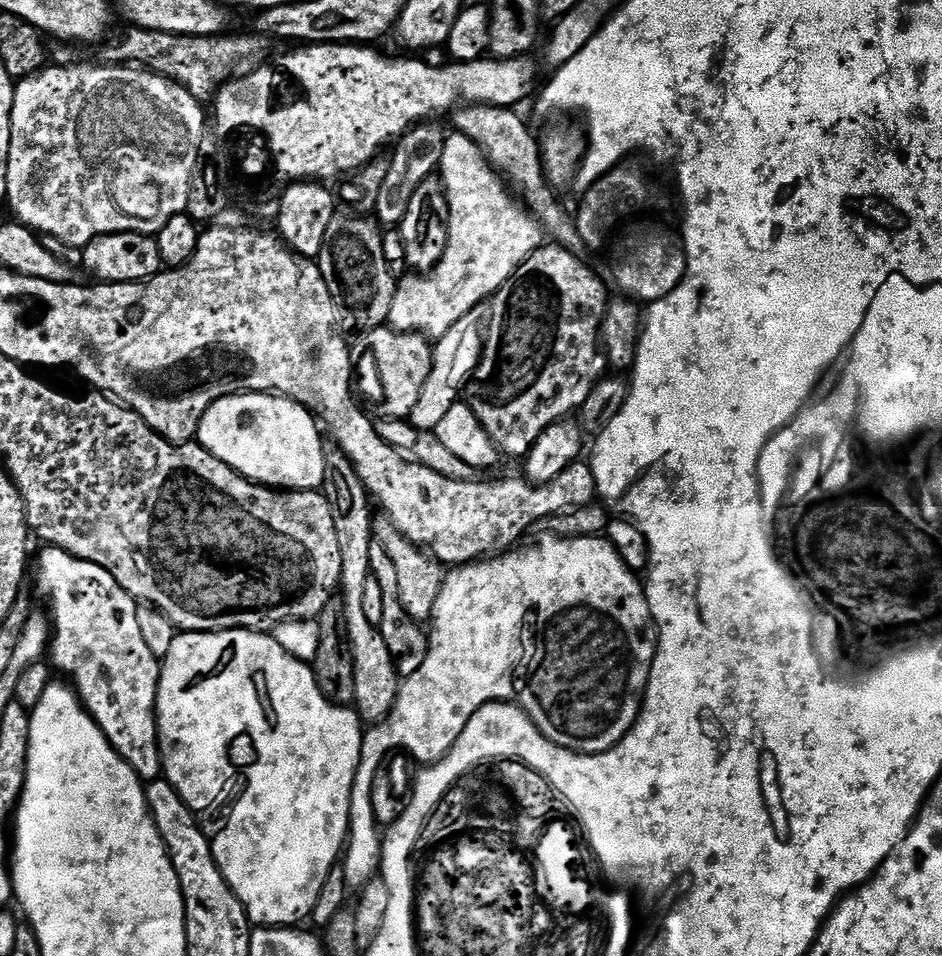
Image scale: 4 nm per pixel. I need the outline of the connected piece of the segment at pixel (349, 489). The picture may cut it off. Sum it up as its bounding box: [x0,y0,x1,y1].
[322,446,402,725]

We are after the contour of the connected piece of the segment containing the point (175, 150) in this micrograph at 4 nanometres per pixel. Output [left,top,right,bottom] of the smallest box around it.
[6,63,206,250]

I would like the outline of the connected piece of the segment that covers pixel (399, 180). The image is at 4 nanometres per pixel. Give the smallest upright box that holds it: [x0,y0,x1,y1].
[374,122,448,228]

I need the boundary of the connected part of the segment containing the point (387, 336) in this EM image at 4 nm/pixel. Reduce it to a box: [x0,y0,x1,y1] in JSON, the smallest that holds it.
[364,326,433,420]

